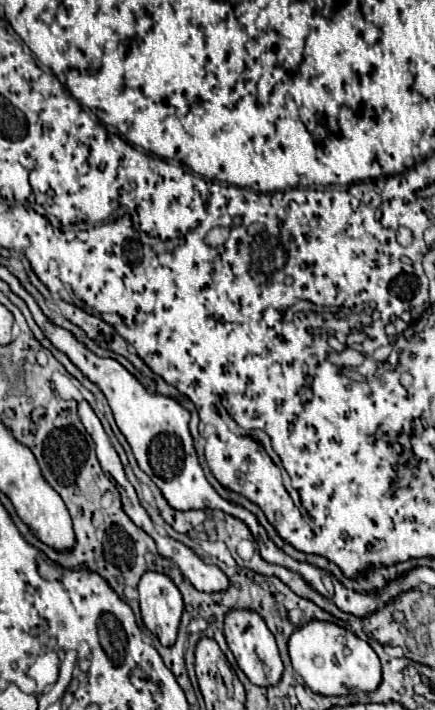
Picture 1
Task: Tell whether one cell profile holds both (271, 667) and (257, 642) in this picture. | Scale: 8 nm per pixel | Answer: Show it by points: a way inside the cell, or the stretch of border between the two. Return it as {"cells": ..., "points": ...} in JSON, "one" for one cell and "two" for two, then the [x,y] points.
{"cells":"one","points":[[268,654]]}

